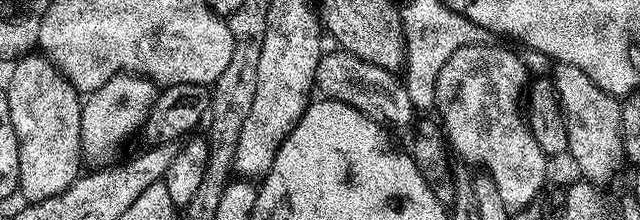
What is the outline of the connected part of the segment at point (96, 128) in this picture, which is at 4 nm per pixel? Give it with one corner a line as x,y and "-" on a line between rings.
119,73
102,87
98,87
83,98
80,107
80,144
83,152
104,153
115,147
130,133
141,130
144,120
150,115
150,107
156,102
158,86
155,81
145,75

